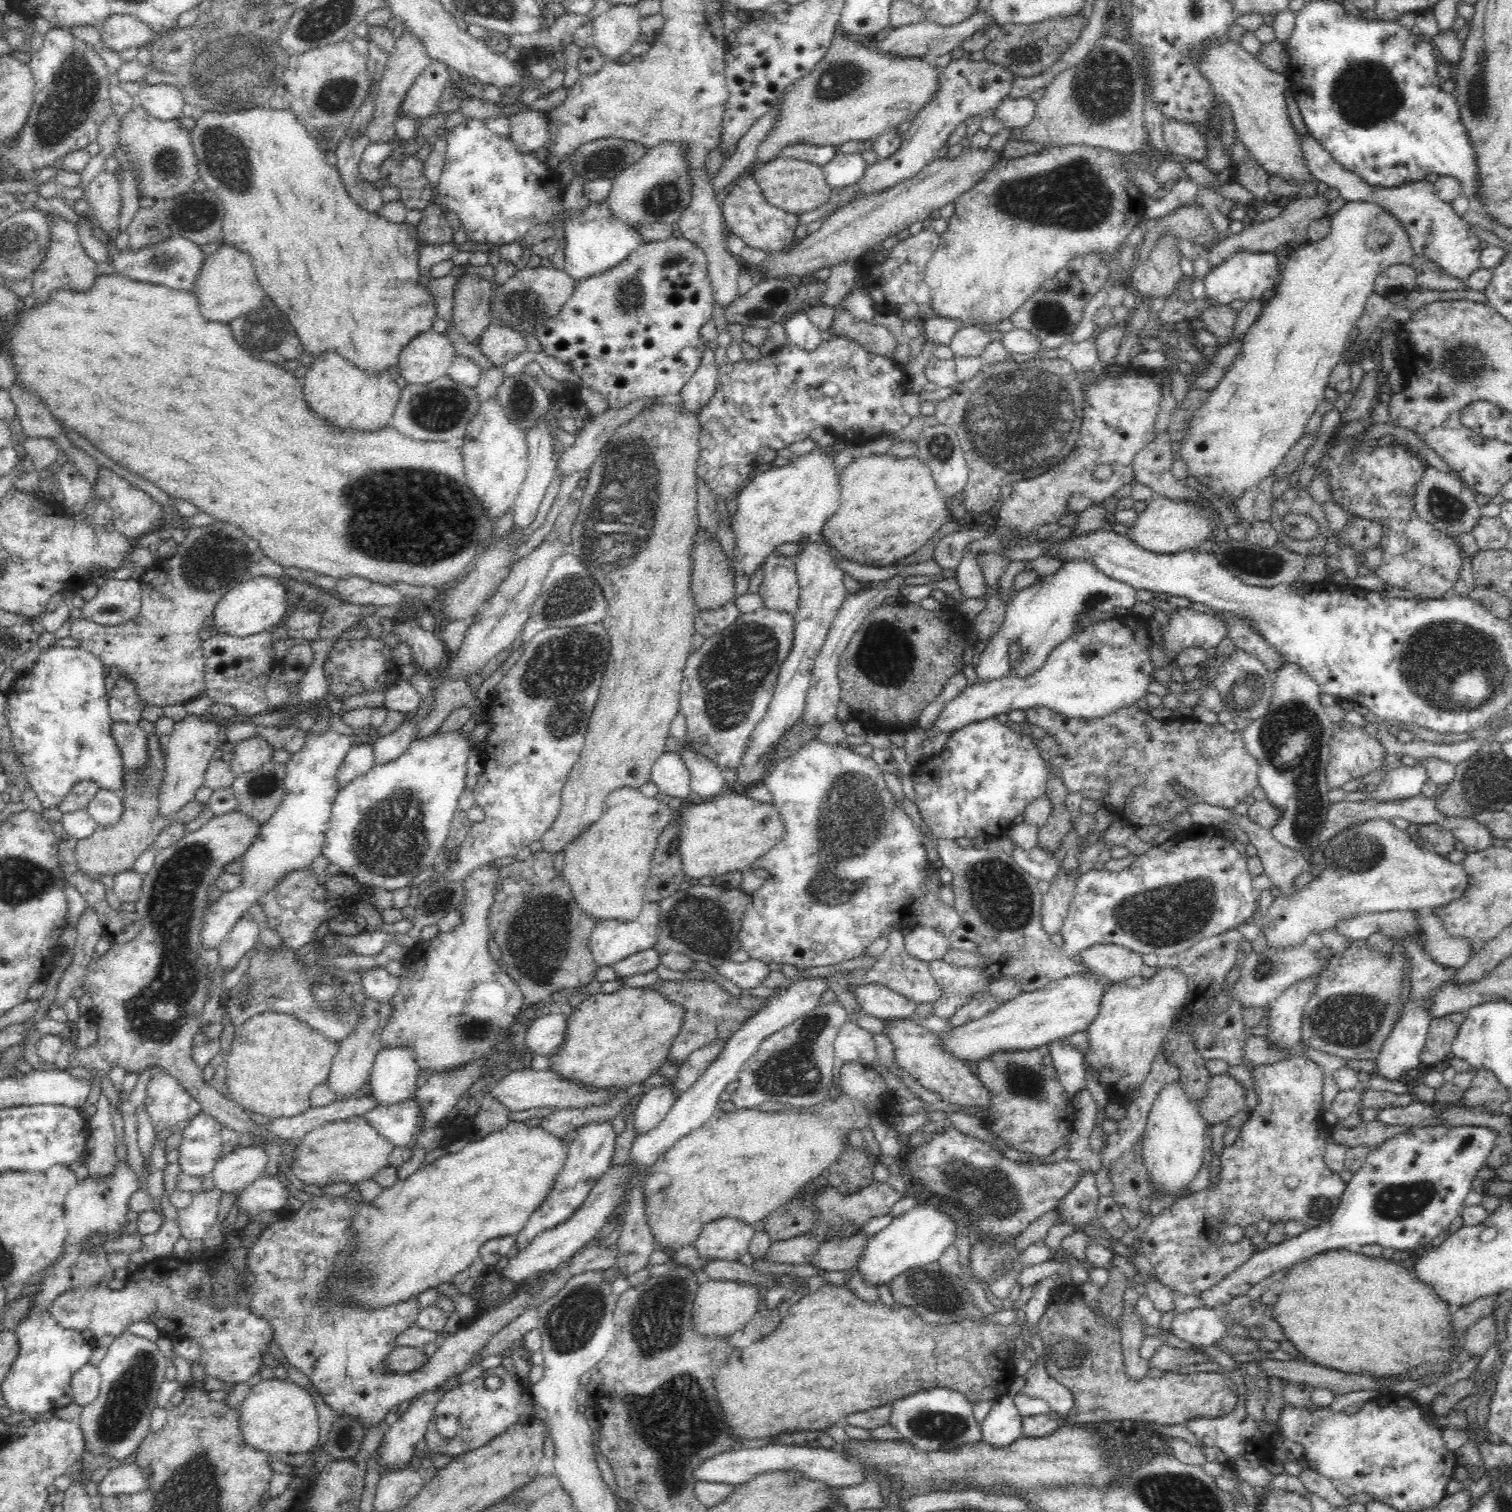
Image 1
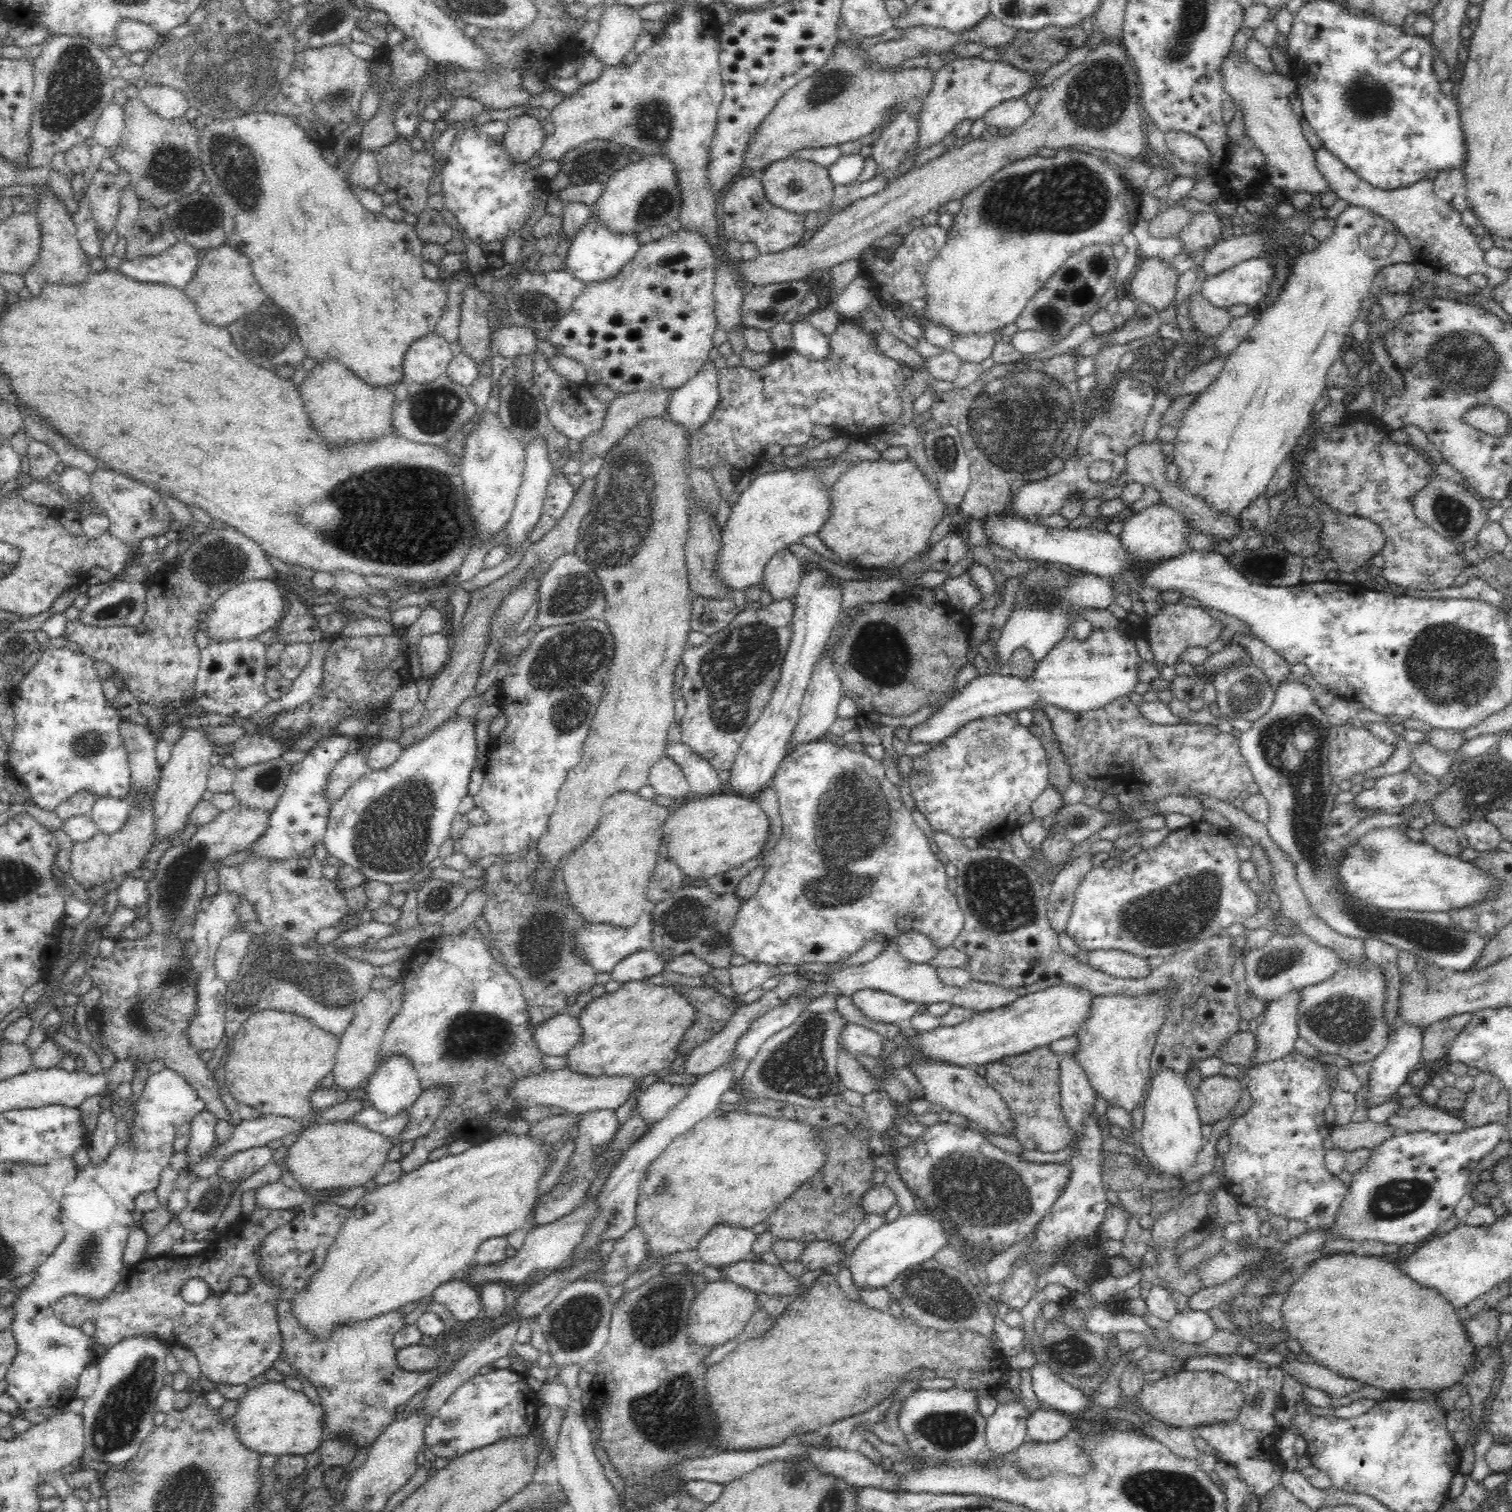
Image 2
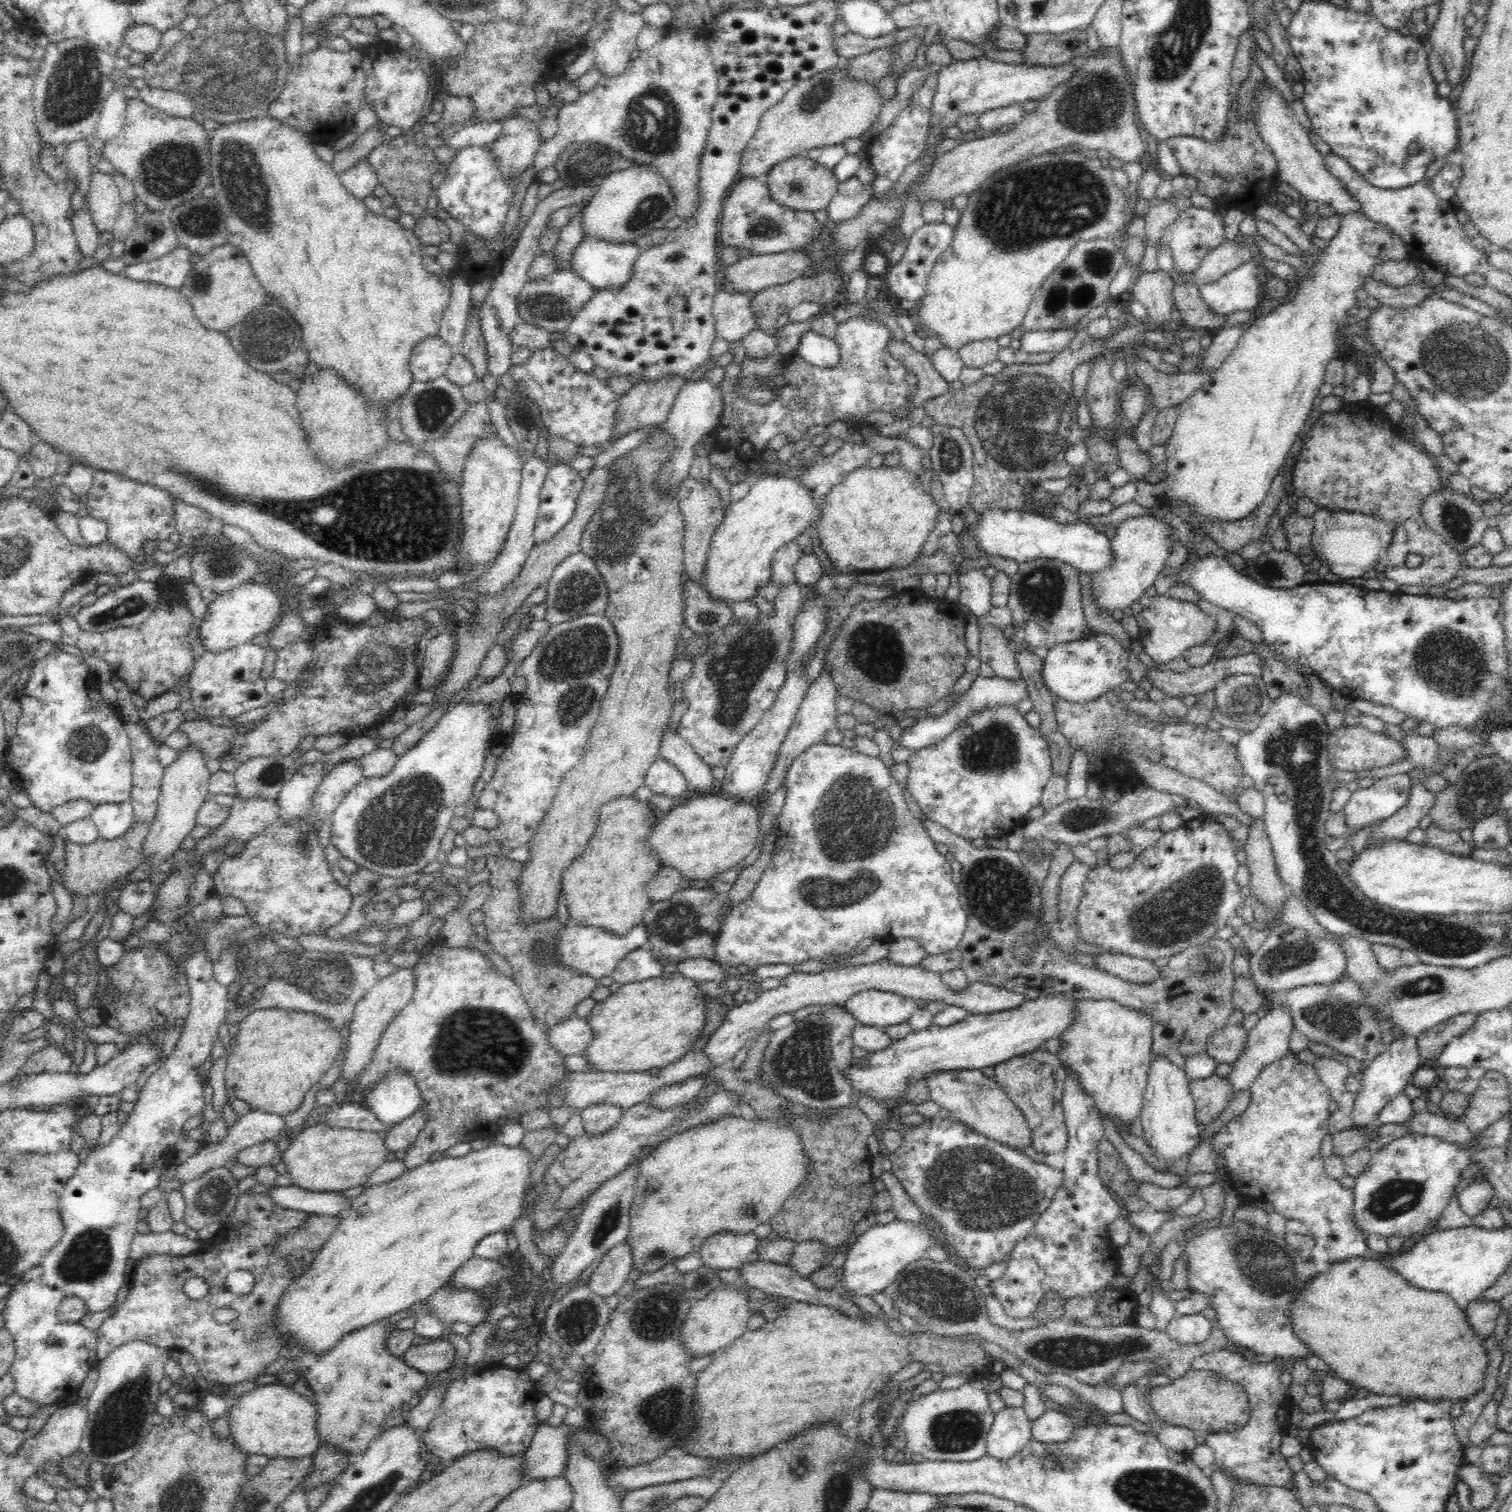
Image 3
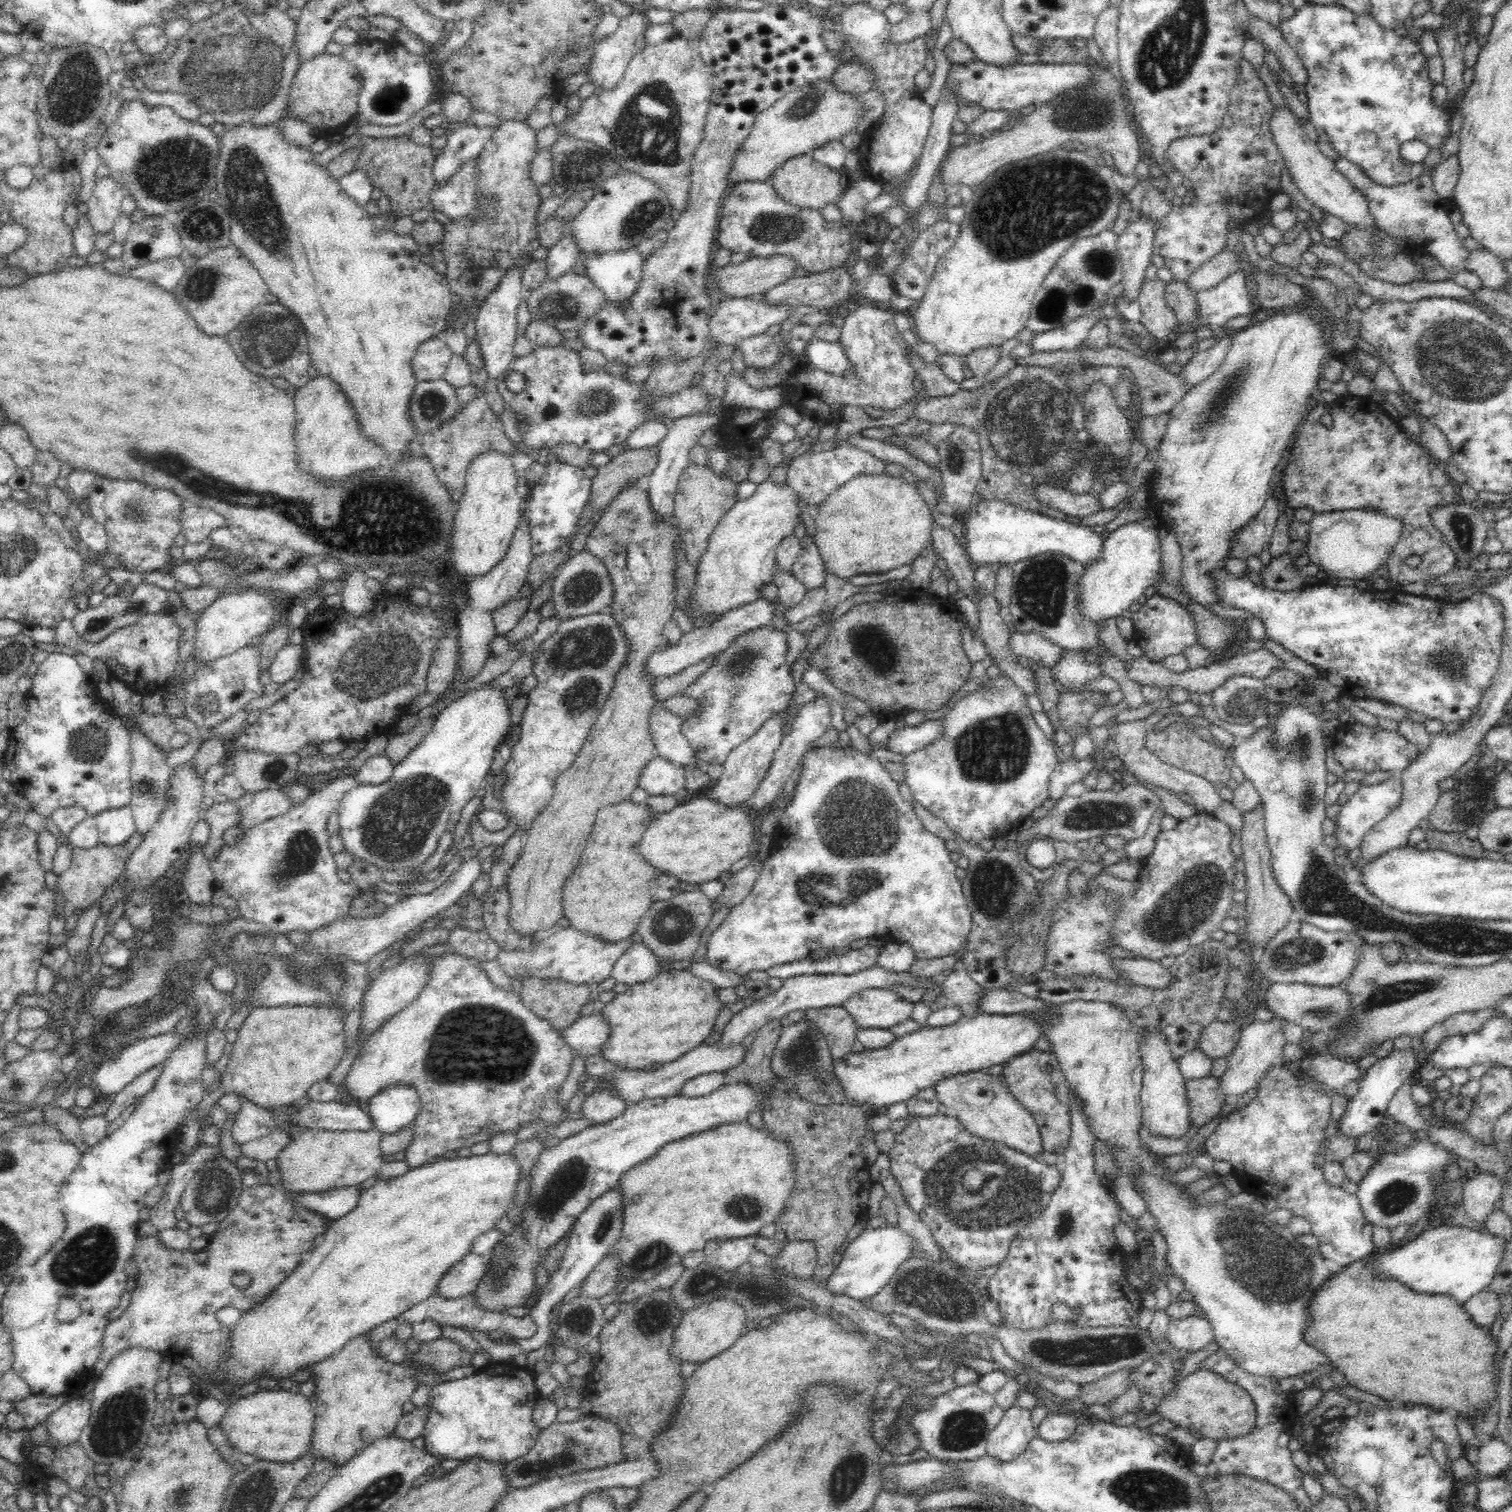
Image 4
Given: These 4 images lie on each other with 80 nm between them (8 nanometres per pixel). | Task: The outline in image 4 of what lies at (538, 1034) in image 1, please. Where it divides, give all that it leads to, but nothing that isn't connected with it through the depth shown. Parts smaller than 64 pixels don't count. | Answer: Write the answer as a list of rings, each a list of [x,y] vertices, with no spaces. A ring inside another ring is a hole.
[[[594,1011],[589,1016],[581,1015],[580,1018],[576,1018],[568,1028],[560,1030],[558,1035],[574,1054],[586,1056],[598,1054],[600,1046],[606,1042],[608,1032],[610,1029],[602,1013]]]

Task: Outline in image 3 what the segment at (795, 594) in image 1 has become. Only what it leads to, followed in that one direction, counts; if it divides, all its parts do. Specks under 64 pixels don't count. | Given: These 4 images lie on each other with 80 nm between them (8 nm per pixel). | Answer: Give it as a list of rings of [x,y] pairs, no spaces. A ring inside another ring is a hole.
[[[795,541],[782,545],[771,559],[770,574],[771,583],[777,588],[786,588],[790,584],[796,584],[795,566],[798,564],[802,549]]]

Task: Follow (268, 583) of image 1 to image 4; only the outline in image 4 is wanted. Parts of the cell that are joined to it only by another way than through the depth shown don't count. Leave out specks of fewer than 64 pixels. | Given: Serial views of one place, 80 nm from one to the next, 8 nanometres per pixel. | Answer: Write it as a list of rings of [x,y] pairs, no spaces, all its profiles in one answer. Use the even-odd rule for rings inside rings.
[[[249,585],[244,591],[224,593],[211,602],[197,619],[195,648],[199,664],[228,656],[231,652],[260,639],[273,626],[274,600],[271,593],[260,593],[256,587]]]

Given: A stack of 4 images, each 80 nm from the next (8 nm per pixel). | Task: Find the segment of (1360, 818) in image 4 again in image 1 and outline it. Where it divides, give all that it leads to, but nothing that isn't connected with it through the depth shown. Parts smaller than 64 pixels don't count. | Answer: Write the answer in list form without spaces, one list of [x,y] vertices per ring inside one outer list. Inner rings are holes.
[[[1418,759],[1413,766],[1398,765],[1389,770],[1384,781],[1377,786],[1376,792],[1369,794],[1376,801],[1402,801],[1421,793],[1428,779],[1423,761]]]

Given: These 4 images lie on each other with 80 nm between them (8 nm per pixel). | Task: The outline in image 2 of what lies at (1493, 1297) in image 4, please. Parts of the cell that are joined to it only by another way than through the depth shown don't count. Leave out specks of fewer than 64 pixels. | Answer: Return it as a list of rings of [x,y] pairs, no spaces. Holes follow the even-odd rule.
[[[1494,1309],[1486,1310],[1472,1315],[1464,1324],[1468,1339],[1476,1351],[1493,1343],[1499,1330],[1500,1316]]]

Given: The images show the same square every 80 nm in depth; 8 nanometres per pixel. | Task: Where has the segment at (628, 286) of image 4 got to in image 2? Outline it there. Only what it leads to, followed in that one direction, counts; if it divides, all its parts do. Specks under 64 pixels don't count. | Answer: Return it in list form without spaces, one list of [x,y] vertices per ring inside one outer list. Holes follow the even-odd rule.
[[[592,211],[586,224],[582,224],[582,228],[578,228],[578,232],[574,232],[574,238],[570,240],[564,269],[583,283],[608,280],[622,270],[626,261],[630,260],[640,247],[637,235],[618,233],[606,228],[601,220],[593,216]]]

